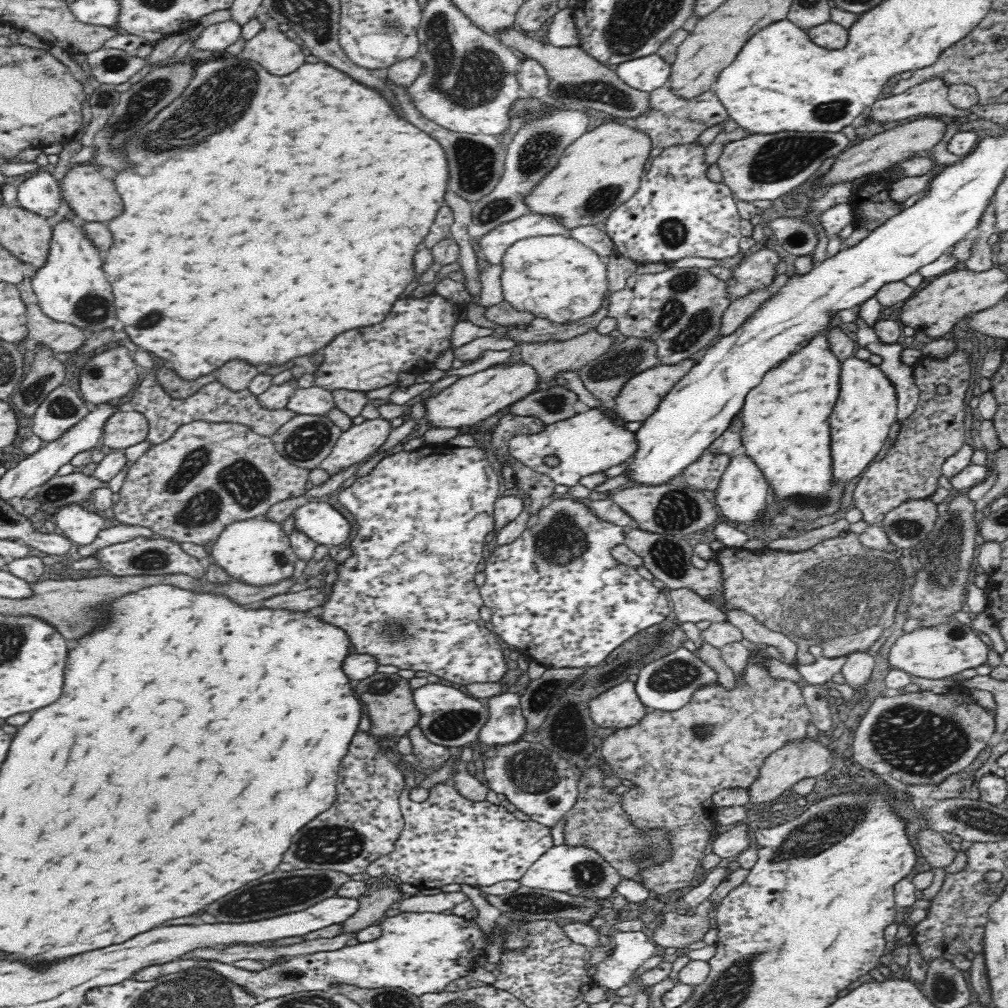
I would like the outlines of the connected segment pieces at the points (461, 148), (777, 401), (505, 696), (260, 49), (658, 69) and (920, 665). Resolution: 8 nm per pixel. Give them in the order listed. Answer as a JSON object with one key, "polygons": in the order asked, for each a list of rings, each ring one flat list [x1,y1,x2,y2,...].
{"polygons":[[[394,84,392,90,398,96,398,102,402,104,408,122,414,124,416,128,428,132,430,136,434,136,434,140,440,142,448,161,450,174,450,184,448,190,456,193,456,195,474,203,486,196,500,181,504,172,504,158,506,158,506,146,497,135,488,134,466,134,465,132,452,132,447,128,438,126,432,120,428,120,413,104,408,100,406,86,398,86]],[[814,336,808,344,799,347,780,362,770,372,766,372,760,386,752,388,746,396,744,407,740,413,743,423,742,443,746,455,764,473,771,494,778,497,788,514,798,521,816,520,823,516,832,516,839,508,844,496,845,485,835,482,831,476,832,460,830,460,830,426,828,418,836,404,840,393,840,374,842,363,832,353,830,343,824,336]],[[503,692,488,699,489,717,480,729,478,739,481,752,485,754,484,744,514,743,526,731,526,718,522,714,520,693]],[[270,24,244,44,242,58,261,64,274,76,286,76,300,68,307,51,286,37,285,28]],[[656,53,619,64,617,75,632,88,652,92,667,84,671,65]],[[951,619,930,628,919,626,910,633,904,632,904,635,898,637,891,646,888,661,892,669,902,670,908,675,932,680,950,679,955,674,960,674,962,670,986,664,988,648,971,627]]]}

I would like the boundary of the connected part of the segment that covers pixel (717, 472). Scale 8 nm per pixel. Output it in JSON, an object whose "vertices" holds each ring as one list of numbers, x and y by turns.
{"vertices":[[706,450,705,454,693,463,680,476,690,486,700,490,715,490,719,487,720,477,728,468,732,457,730,455,714,455]]}

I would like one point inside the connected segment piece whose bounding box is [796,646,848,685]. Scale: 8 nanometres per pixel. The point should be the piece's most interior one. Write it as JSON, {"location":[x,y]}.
{"location":[824,669]}

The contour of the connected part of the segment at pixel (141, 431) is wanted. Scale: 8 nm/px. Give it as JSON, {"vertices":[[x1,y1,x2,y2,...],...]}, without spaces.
{"vertices":[[117,411,104,426,102,444,114,450,125,450,147,440,149,428,148,420,140,412]]}

